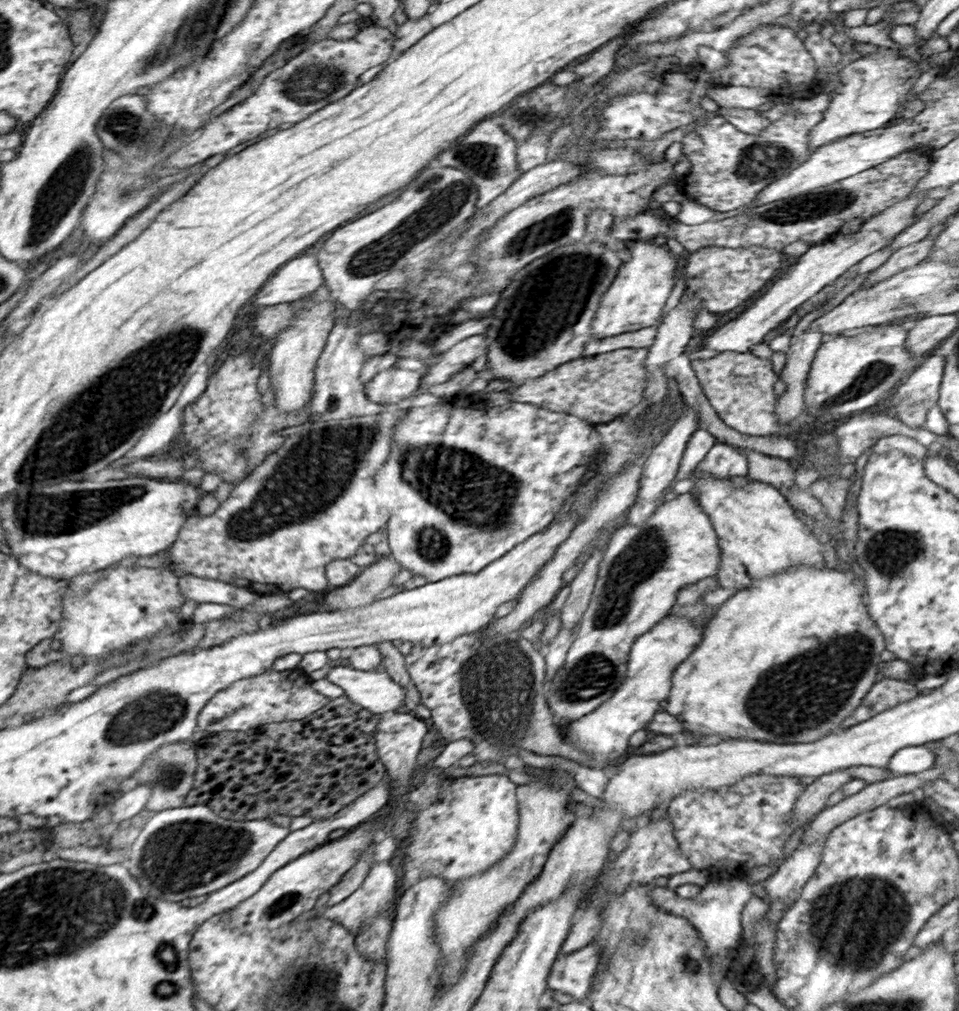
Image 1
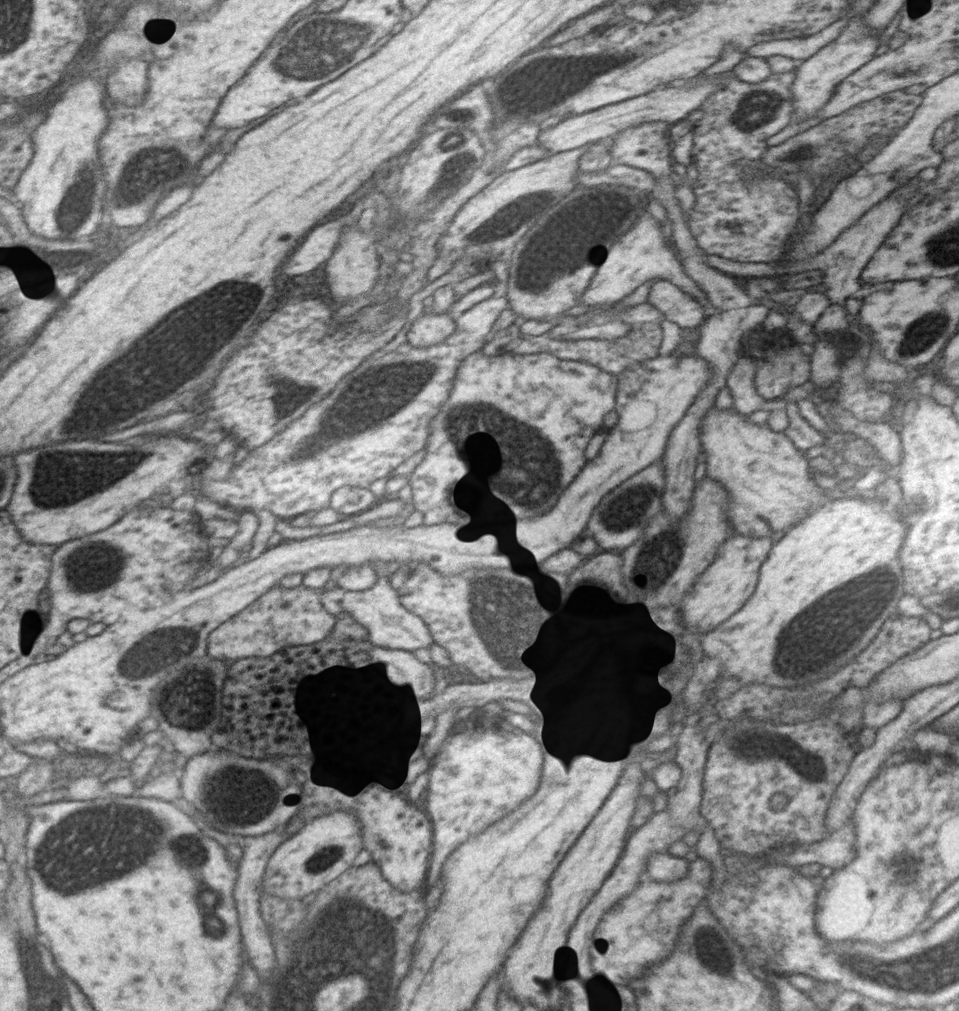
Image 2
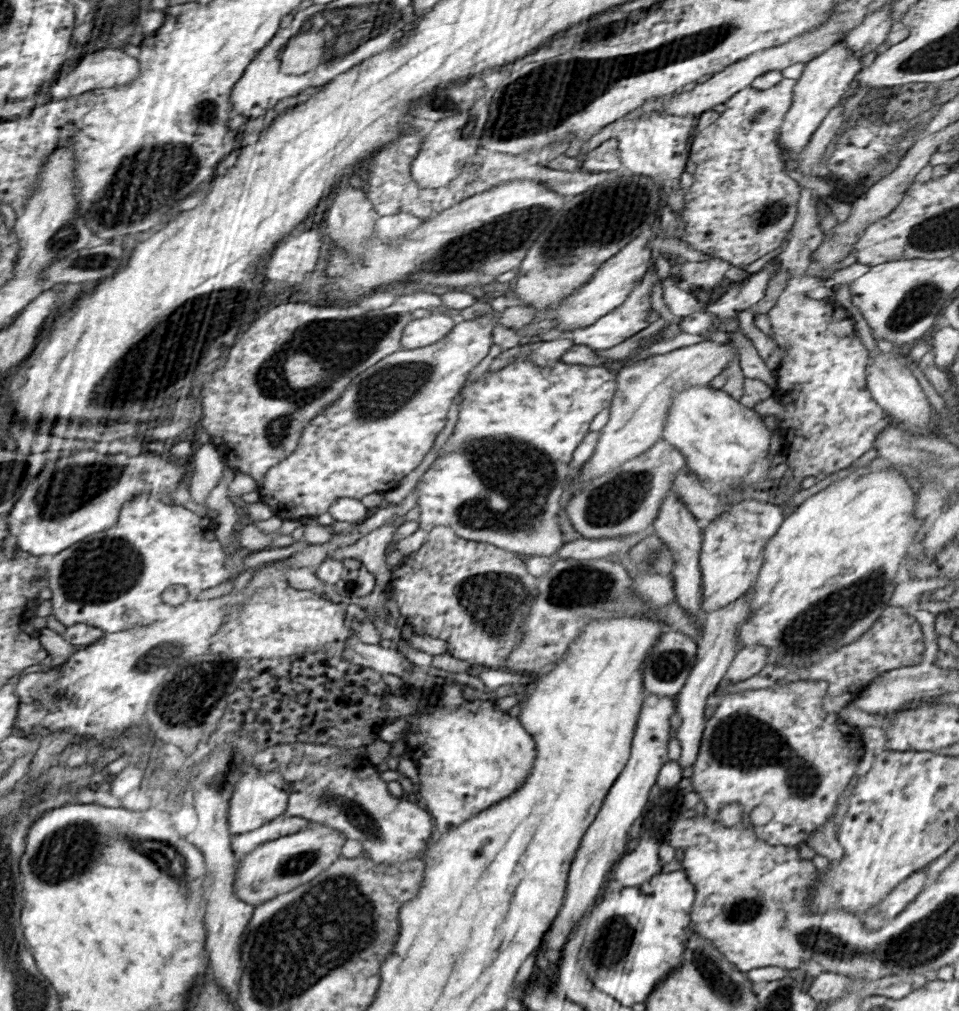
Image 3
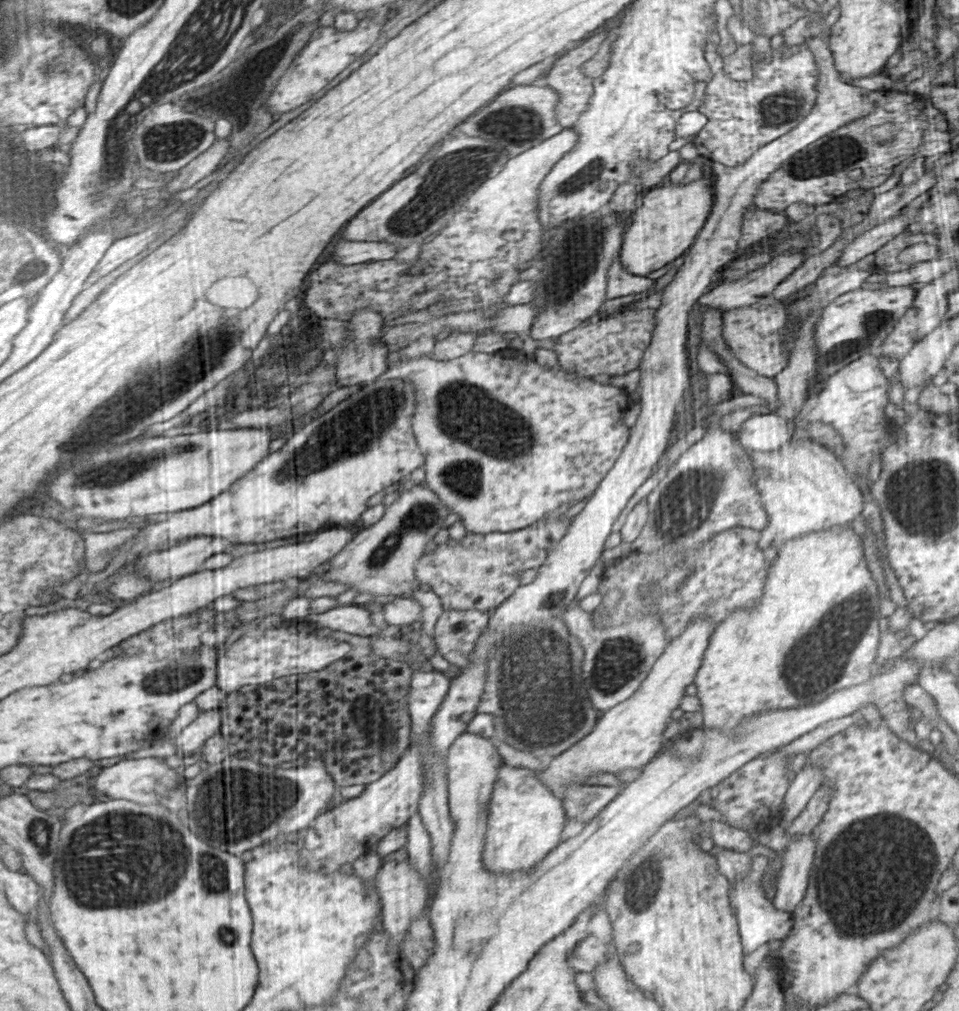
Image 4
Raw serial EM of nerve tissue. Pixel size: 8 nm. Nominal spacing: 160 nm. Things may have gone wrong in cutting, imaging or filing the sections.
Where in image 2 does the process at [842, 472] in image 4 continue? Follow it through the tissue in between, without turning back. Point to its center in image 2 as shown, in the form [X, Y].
[772, 491]

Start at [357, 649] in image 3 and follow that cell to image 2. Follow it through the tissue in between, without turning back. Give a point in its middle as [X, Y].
[404, 669]

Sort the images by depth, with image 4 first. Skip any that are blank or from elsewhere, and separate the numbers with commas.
4, 1, 2, 3

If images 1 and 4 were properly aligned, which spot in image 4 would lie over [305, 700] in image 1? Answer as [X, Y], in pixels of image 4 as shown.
[322, 646]

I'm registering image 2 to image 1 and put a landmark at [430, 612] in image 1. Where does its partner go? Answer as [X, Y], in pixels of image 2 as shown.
[448, 551]

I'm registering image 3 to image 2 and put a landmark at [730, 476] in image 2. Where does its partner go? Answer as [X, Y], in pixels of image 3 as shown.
[722, 471]

